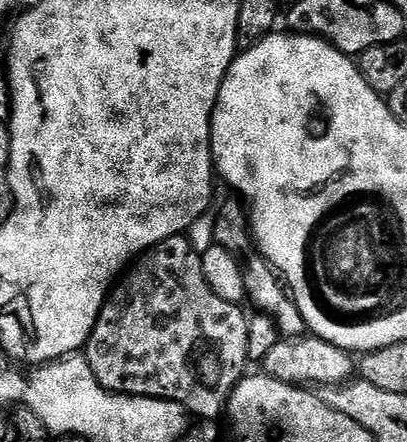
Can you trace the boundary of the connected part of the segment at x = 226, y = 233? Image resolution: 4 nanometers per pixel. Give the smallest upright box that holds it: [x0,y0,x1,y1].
[212,198,309,339]

